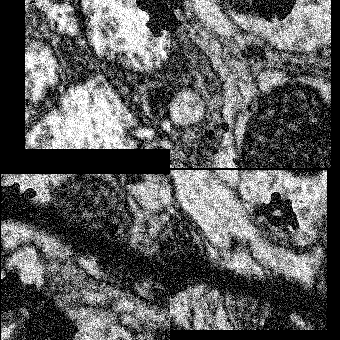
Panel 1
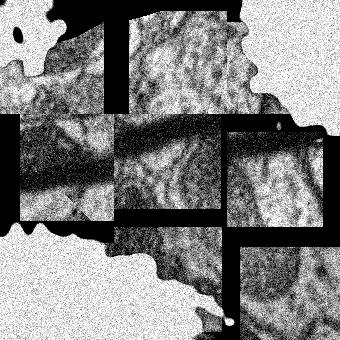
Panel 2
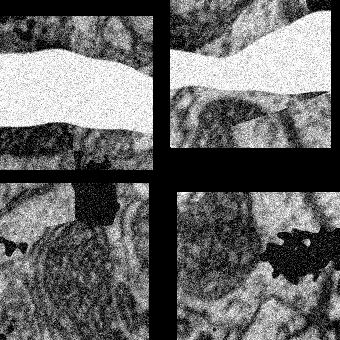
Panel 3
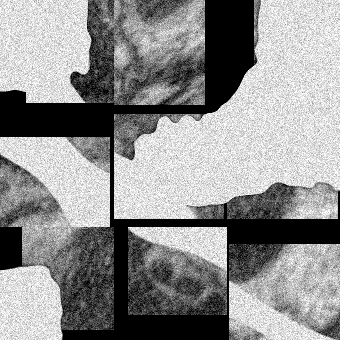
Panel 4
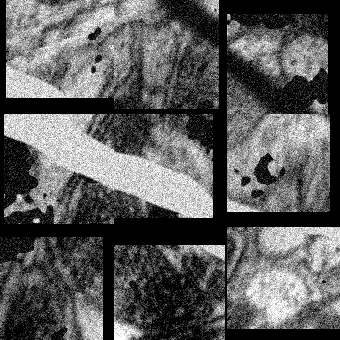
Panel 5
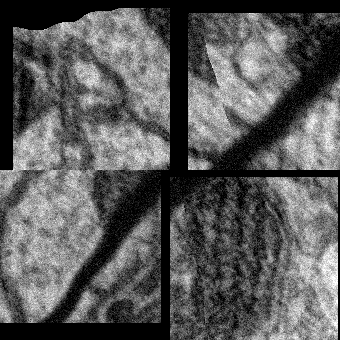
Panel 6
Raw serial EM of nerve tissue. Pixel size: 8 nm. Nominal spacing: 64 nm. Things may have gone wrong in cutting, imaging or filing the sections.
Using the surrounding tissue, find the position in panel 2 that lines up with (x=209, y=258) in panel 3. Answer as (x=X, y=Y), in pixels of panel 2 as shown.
(x=247, y=251)

